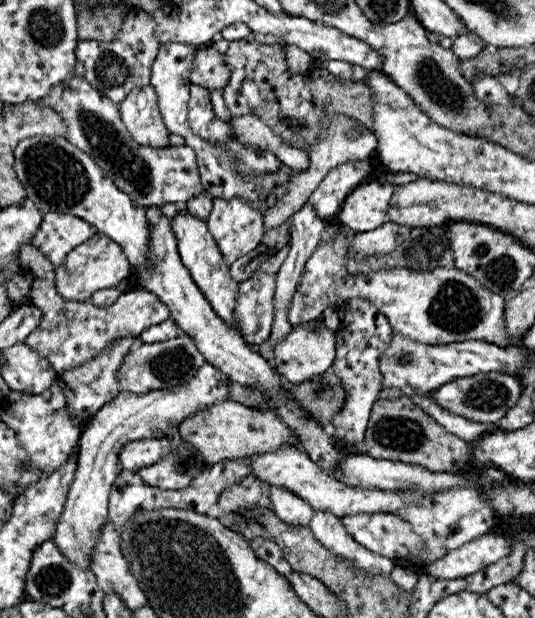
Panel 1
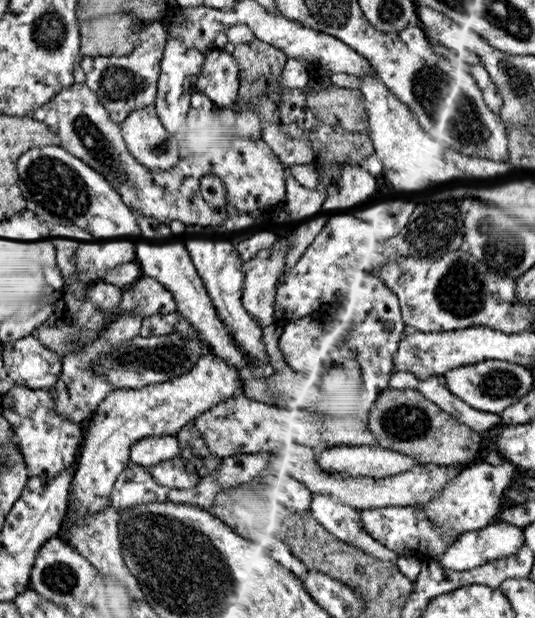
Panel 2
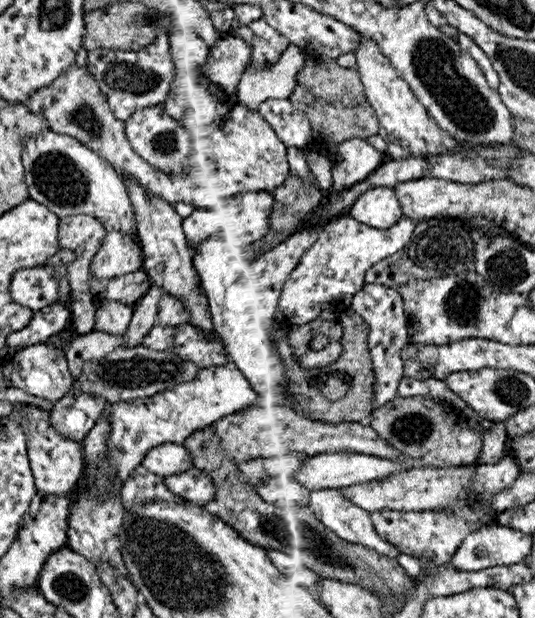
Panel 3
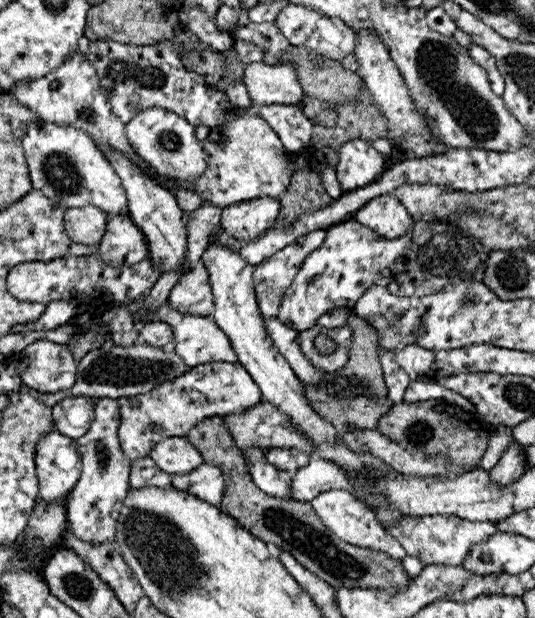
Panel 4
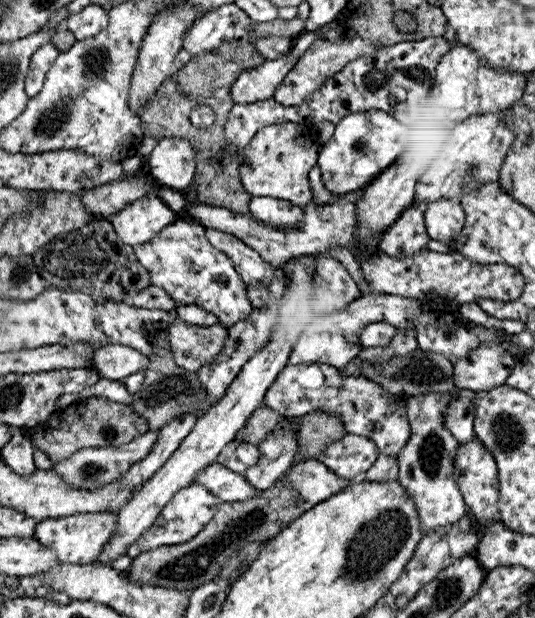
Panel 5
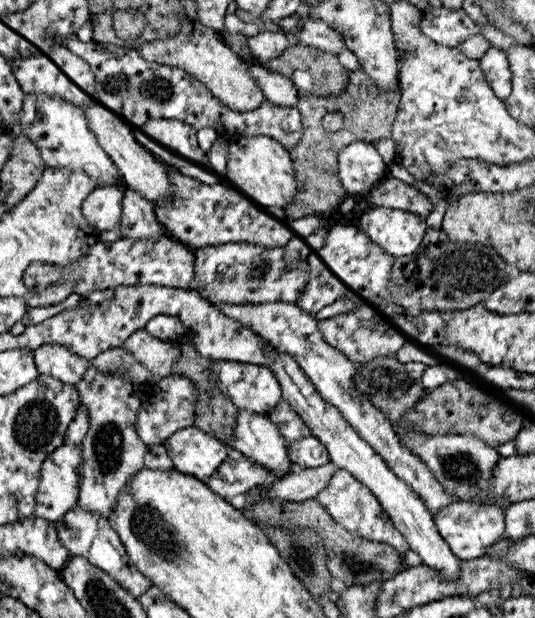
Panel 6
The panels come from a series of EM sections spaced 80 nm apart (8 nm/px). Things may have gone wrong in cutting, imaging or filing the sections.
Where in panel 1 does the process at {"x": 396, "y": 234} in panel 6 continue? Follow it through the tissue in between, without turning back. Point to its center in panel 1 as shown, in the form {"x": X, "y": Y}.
{"x": 366, "y": 209}

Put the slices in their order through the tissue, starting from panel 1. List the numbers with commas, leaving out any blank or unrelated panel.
1, 2, 3, 4, 5, 6

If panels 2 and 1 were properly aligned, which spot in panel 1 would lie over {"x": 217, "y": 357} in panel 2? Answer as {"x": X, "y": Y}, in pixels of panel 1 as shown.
{"x": 219, "y": 364}

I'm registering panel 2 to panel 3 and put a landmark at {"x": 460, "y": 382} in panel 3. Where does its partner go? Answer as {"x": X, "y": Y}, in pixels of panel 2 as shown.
{"x": 462, "y": 375}

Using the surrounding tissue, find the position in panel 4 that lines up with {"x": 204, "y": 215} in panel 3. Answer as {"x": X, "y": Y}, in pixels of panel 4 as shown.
{"x": 203, "y": 210}

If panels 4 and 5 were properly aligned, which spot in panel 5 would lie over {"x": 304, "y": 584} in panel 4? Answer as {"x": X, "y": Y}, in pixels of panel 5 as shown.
{"x": 230, "y": 584}

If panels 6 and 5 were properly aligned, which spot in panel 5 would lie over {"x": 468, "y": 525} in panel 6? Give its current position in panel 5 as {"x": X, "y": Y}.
{"x": 70, "y": 531}

